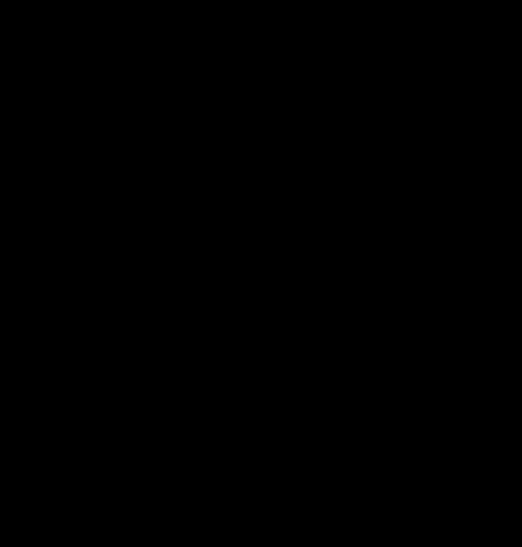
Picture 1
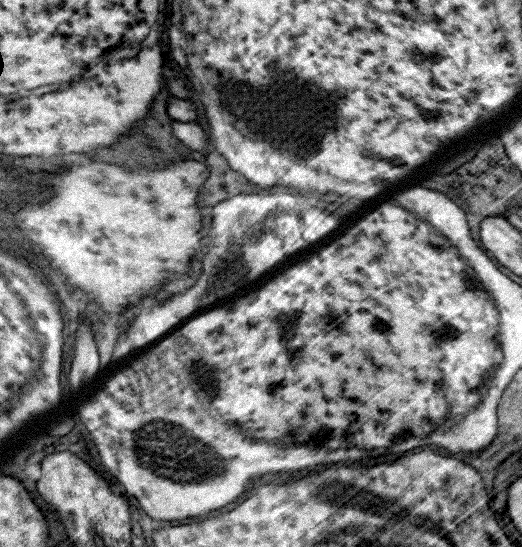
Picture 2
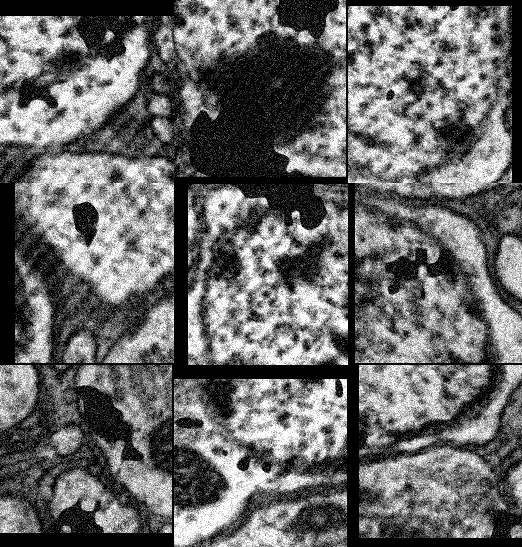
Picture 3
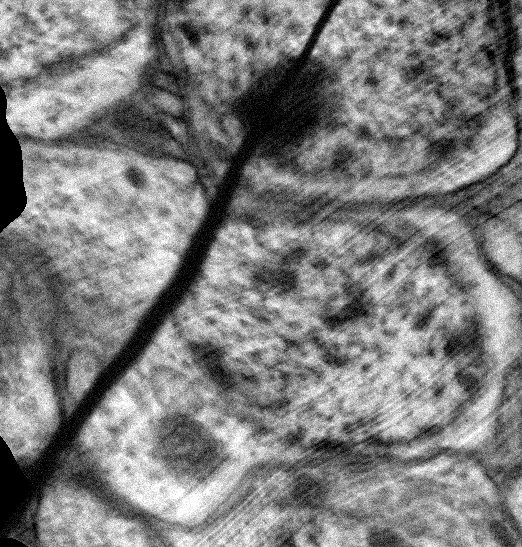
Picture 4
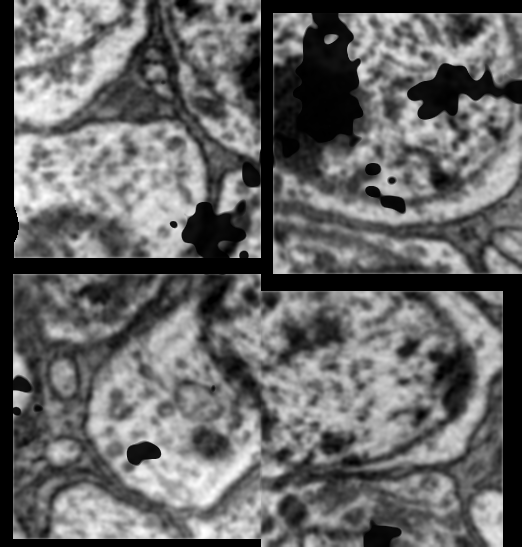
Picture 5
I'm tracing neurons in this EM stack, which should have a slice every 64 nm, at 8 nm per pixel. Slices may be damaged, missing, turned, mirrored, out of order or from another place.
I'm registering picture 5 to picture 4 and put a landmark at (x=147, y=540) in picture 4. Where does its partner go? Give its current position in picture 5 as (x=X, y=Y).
(x=167, y=530)

